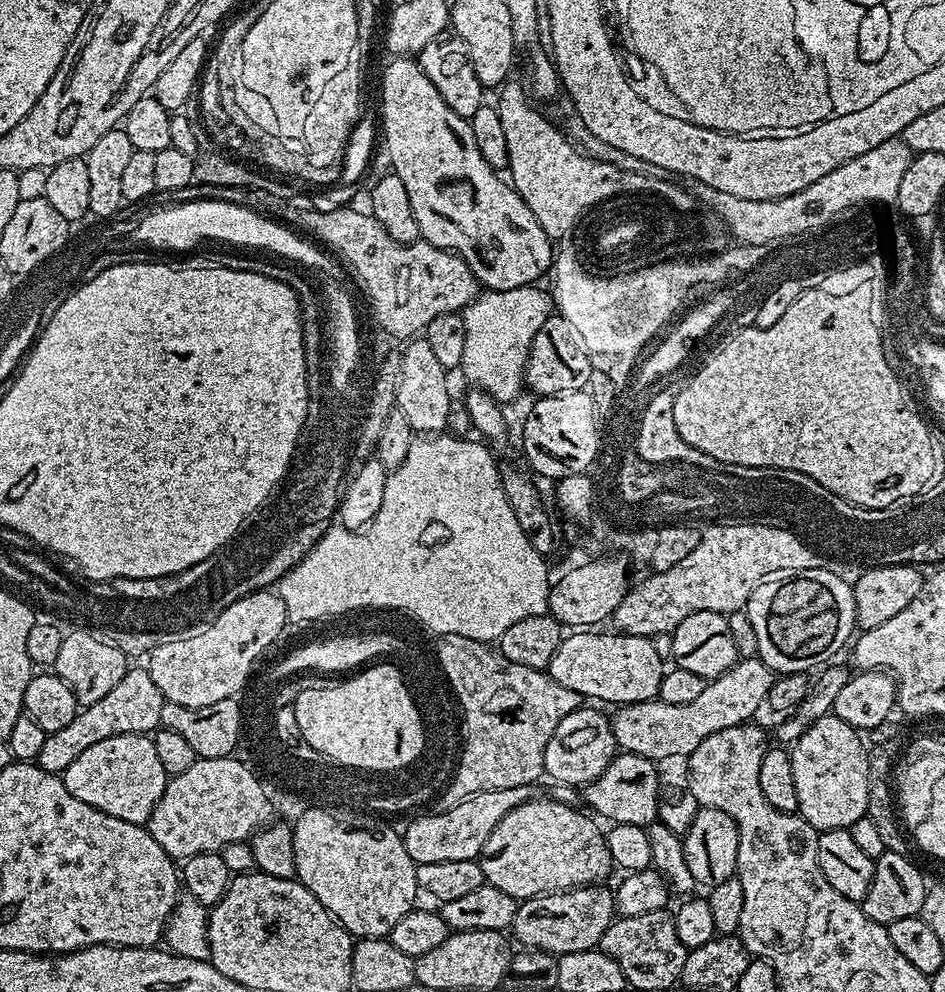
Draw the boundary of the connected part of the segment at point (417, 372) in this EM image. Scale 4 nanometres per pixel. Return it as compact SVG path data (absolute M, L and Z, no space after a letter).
M425 338L409 339L403 345L402 353L395 407L406 416L413 433L443 433L447 429L447 415L450 414L450 404L454 399L453 393L448 393L449 373L438 362Z

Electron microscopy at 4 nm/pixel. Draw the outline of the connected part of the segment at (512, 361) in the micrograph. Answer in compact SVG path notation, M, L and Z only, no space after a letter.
M540 286L515 288L505 292L484 290L463 309L465 322L465 346L459 367L466 379L479 391L507 402L526 388L528 355L542 322L553 315L554 300Z

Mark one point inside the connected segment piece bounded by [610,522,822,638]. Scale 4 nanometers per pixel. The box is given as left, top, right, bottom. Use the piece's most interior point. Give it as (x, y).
(730, 560)

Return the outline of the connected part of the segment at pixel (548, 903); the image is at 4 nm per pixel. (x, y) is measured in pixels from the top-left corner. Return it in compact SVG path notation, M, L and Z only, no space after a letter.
M585 883L582 888L567 888L564 892L550 890L541 896L519 901L510 929L511 935L516 935L524 943L521 945L525 949L537 948L539 952L550 952L557 958L597 947L602 934L606 934L616 916L613 889L600 887L604 886Z

